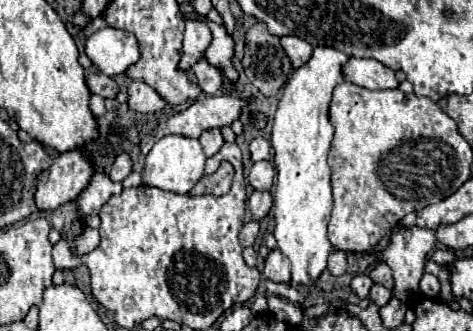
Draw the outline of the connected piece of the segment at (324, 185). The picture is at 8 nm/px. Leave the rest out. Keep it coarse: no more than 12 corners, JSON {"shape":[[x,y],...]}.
{"shape":[[314,47],[282,89],[270,143],[274,237],[292,287],[334,249],[326,157],[348,61]]}

